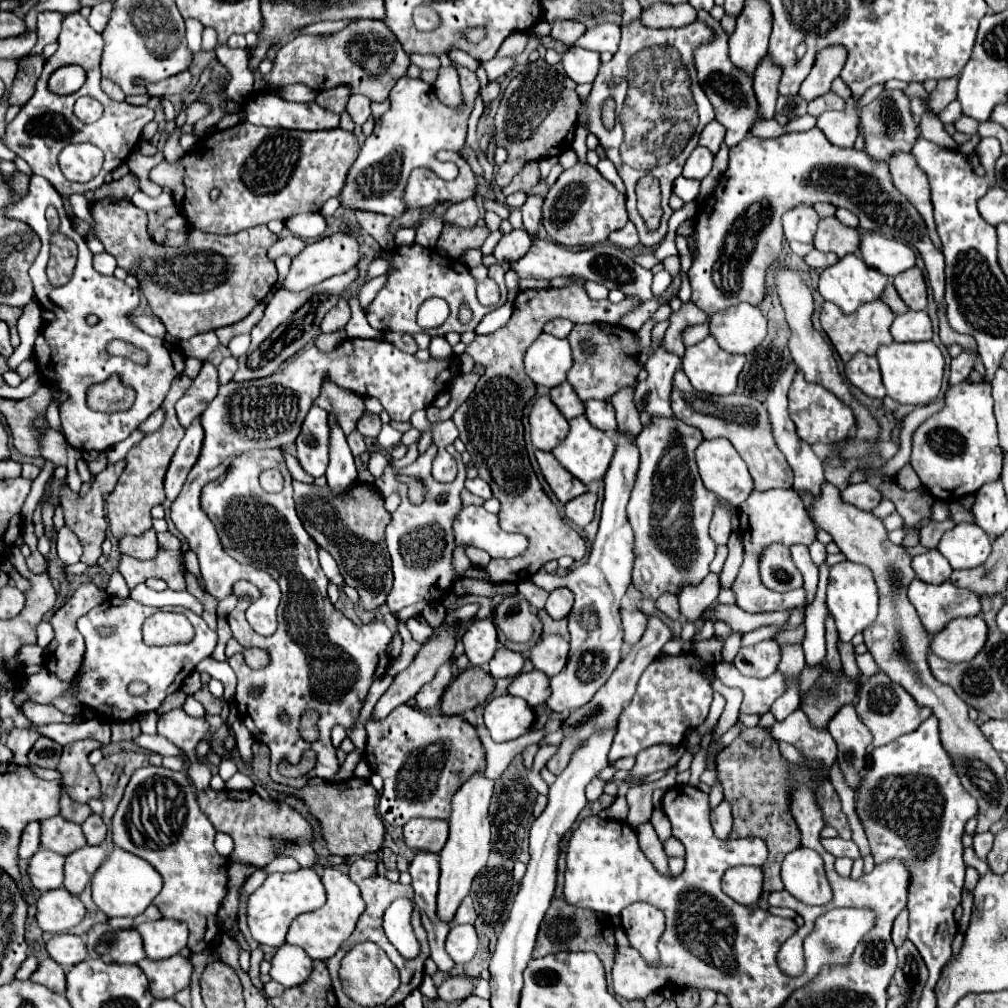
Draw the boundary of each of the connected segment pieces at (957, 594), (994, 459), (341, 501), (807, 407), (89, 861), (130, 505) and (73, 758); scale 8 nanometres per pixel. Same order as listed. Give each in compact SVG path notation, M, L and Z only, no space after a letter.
M914 579L908 587L908 597L930 637L940 633L952 619L974 617L982 613L978 595L974 595L970 589L956 587L950 581L930 585Z
M958 383L946 393L946 407L928 417L912 435L912 467L922 485L936 497L950 501L952 497L976 493L982 485L998 481L1002 473L1002 449L998 445L998 425L994 417L994 399L988 383Z
M294 481L292 485L296 511L308 535L336 559L344 581L358 591L364 609L378 609L386 601L386 595L392 587L390 555L384 539L390 513L384 507L384 497L374 485L362 481L356 481L350 491L340 495L334 495L328 485L318 487L300 481Z
M800 371L796 373L792 387L788 391L788 413L796 425L798 437L810 445L840 443L850 435L850 429L856 425L856 415L844 401L840 401L832 391L824 389L822 385L808 383Z
M82 847L66 857L64 865L64 889L80 895L84 887L90 883L92 873L102 865L106 859L106 849L104 847Z
M178 375L172 381L170 393L166 395L162 409L164 409L164 423L158 431L146 435L138 445L134 445L128 455L126 455L126 467L124 473L120 475L114 491L108 495L106 499L106 509L108 509L108 523L110 523L110 531L116 539L122 539L124 535L142 535L146 529L152 527L152 515L150 509L158 503L164 501L164 473L168 469L168 463L178 447L178 443L184 437L184 427L178 423L176 419L176 411L174 405L176 401L188 391L192 379L186 375Z
M76 741L64 747L58 763L58 773L62 775L62 789L78 803L102 799L100 779L94 773L94 767L88 763L88 753L92 749L96 749L96 741Z

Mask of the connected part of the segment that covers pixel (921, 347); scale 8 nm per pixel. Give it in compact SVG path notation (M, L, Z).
M890 343L878 347L876 359L880 363L882 381L886 387L886 395L898 403L910 405L926 405L932 403L942 387L944 379L944 357L940 349L932 343Z

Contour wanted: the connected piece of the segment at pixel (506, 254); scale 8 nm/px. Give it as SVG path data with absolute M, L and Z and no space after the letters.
M514 229L512 233L504 235L498 241L498 245L494 249L494 257L500 263L510 263L510 261L526 255L530 251L530 247L532 247L532 237L524 229L520 229L520 231Z

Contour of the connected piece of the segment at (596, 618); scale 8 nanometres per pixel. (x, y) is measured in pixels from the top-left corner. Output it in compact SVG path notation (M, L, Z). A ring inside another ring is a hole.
M618 435L618 447L604 477L604 505L600 529L594 539L588 561L564 577L558 577L544 569L530 577L538 587L549 593L558 587L566 587L574 593L574 607L568 615L568 661L566 667L550 679L552 695L546 701L546 705L556 713L574 711L586 705L594 697L594 693L608 681L608 677L622 659L620 649L624 645L624 631L620 621L620 599L626 595L628 585L632 583L634 567L634 533L626 517L626 505L630 489L634 485L638 463L640 455L636 443L628 435Z

